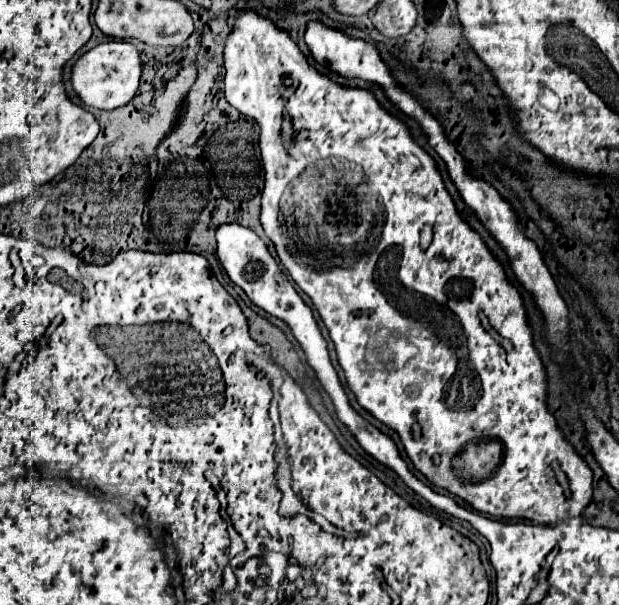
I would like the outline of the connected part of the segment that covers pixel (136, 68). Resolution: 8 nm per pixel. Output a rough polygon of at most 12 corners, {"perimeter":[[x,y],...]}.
{"perimeter":[[127,40],[103,42],[71,70],[93,108],[127,104],[141,78]]}

